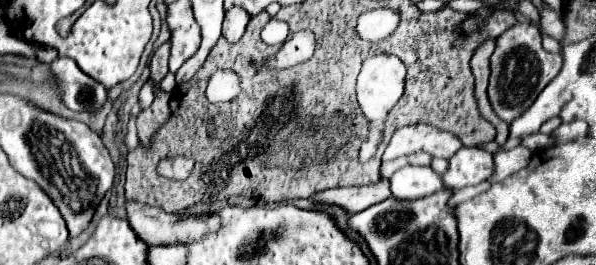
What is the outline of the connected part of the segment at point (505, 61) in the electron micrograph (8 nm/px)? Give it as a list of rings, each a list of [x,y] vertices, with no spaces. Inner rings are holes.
[[[521,22],[515,28],[507,30],[497,40],[497,48],[491,56],[491,86],[489,86],[489,100],[493,112],[505,120],[513,122],[521,116],[543,92],[543,88],[559,74],[561,70],[561,54],[549,54],[541,46],[539,28],[531,22]]]

